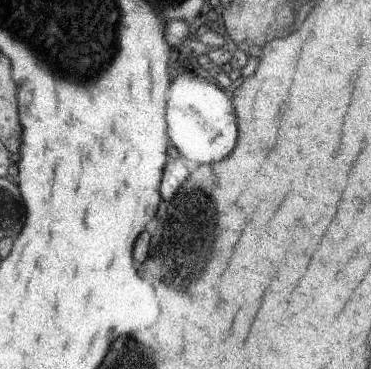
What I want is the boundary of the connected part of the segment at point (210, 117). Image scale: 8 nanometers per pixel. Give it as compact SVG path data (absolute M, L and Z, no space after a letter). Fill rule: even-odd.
M181 57L174 63L174 67L178 75L170 86L170 96L166 104L170 143L180 152L182 158L196 162L199 166L226 158L234 150L238 138L233 101L226 96L224 88L198 77Z

